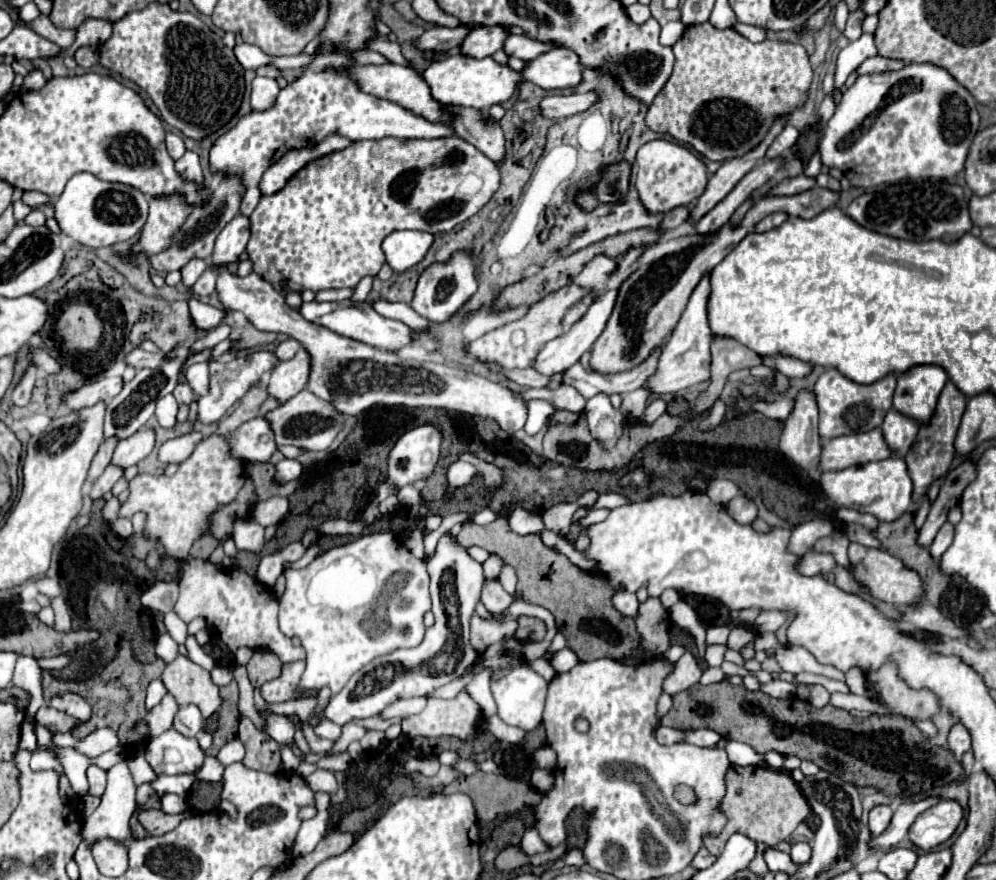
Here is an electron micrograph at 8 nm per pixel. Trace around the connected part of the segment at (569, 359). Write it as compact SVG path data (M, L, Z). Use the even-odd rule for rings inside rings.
M608 290L608 292L600 294L600 298L598 298L594 304L590 304L590 308L588 308L588 312L586 312L586 316L584 316L582 320L578 320L578 322L576 322L568 332L564 332L562 336L558 336L558 338L554 338L554 340L550 340L548 344L542 346L542 350L538 352L538 356L536 356L534 364L532 364L532 368L534 368L536 372L544 374L544 376L554 376L554 374L560 374L560 372L568 370L570 366L574 366L574 364L582 358L582 354L592 348L594 340L596 340L596 338L600 336L600 332L604 330L604 324L606 324L608 316L612 314L616 294L618 294L618 290Z

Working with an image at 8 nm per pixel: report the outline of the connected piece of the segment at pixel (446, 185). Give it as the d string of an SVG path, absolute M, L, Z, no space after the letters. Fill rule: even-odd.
M450 136L450 138L436 138L436 140L398 140L398 138L380 138L380 140L360 140L360 142L352 142L350 146L346 146L344 150L332 152L324 158L312 160L308 162L302 170L298 170L282 190L270 194L270 196L262 196L260 204L256 206L256 210L250 216L252 222L252 236L250 242L246 246L248 258L252 262L252 272L260 274L266 282L270 282L276 292L280 292L282 296L286 294L286 288L292 292L304 292L304 290L312 290L312 292L320 292L320 290L328 290L328 288L354 288L364 276L376 276L378 270L384 264L384 254L380 250L382 240L394 232L394 230L422 230L422 232L450 232L456 224L462 224L464 220L468 220L470 216L474 216L490 198L492 194L498 190L500 186L500 172L498 166L488 160L488 156L484 156L478 148L474 148L472 144L468 144L466 140L460 140L458 136Z

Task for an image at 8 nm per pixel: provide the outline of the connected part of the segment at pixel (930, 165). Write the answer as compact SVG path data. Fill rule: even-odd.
M906 64L898 72L860 76L828 120L818 152L822 164L842 170L858 188L918 178L954 178L964 168L978 124L972 94L944 68Z

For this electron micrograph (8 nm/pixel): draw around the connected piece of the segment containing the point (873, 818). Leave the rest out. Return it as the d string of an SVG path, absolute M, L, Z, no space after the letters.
M876 806L870 810L870 818L868 818L868 828L872 832L872 836L878 836L880 832L884 832L888 828L892 820L892 808L890 806Z

